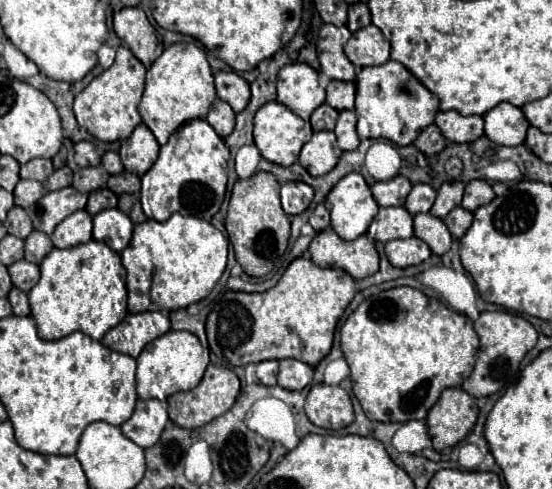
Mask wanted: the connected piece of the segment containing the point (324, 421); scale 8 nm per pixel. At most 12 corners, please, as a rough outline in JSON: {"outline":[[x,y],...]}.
{"outline":[[313,385],[305,413],[323,429],[353,423],[351,397],[339,385]]}

